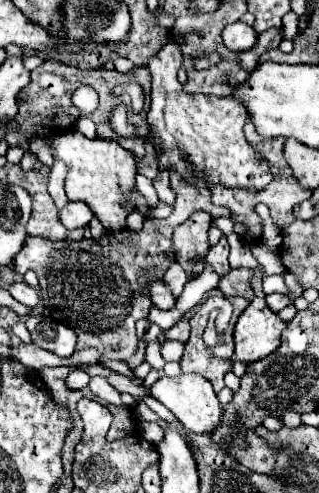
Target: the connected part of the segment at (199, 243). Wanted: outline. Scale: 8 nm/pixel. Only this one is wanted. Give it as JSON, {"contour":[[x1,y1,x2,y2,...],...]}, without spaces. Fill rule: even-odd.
{"contour":[[194,212,174,230,174,256,188,275,198,275,204,269,200,260,208,254,210,220,208,212]]}

